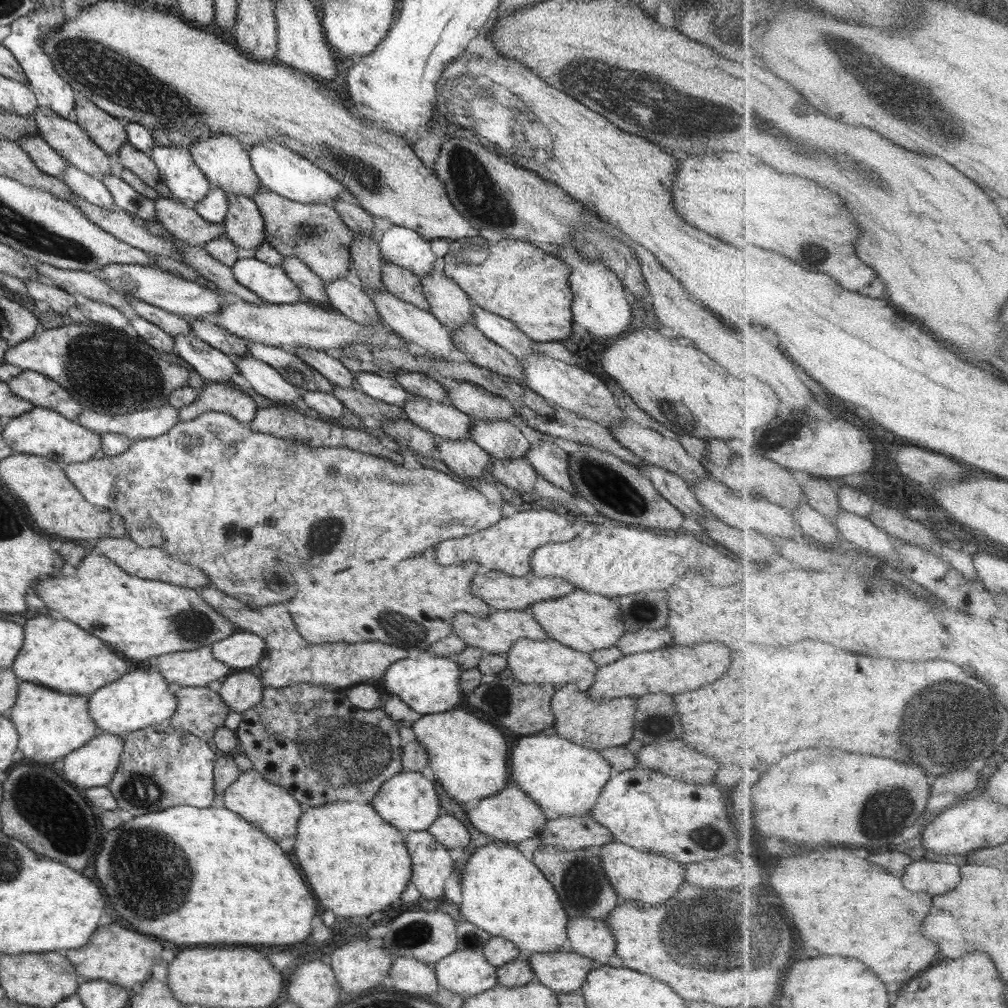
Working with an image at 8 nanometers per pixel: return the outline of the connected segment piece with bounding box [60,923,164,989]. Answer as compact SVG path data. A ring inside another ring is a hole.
M110 923L110 926L100 926L86 946L62 949L60 952L76 967L80 980L106 979L129 989L136 982L144 983L151 978L152 967L160 963L158 960L161 960L162 948L162 942L150 936L142 936L140 932Z

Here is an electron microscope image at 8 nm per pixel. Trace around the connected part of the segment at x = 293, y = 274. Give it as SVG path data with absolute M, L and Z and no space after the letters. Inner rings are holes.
M283 257L281 268L287 276L298 285L302 297L300 301L318 303L331 307L325 290L325 283L298 257Z

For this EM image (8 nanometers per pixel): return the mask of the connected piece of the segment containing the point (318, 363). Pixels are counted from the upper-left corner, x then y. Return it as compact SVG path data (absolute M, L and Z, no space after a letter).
M296 347L295 355L306 362L308 366L318 369L333 385L357 386L354 373L346 368L340 359L333 358L324 351L298 347Z

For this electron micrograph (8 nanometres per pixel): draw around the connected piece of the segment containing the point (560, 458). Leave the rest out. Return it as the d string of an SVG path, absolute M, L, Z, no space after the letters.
M542 441L540 445L531 446L526 456L532 468L548 482L563 488L572 495L579 495L568 472L568 453L552 441Z

